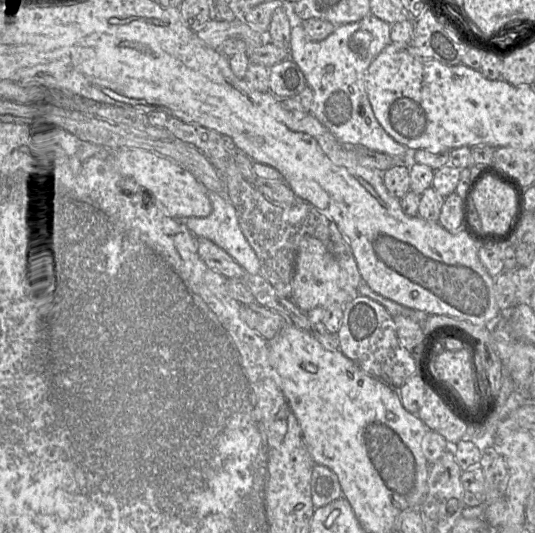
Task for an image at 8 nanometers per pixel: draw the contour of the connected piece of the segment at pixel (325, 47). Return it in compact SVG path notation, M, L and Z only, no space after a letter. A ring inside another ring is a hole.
M367 16L356 22L338 25L334 32L322 41L310 40L303 27L295 25L291 31L289 59L299 66L306 78L308 87L313 91L314 97L310 113L339 141L346 146L366 147L369 150L405 159L404 163L410 166L415 163L410 158L410 151L404 145L395 141L380 125L372 111L366 89L366 71L372 60L392 42L390 32L391 24L374 16ZM327 65L334 67L333 73L326 73L325 67Z

